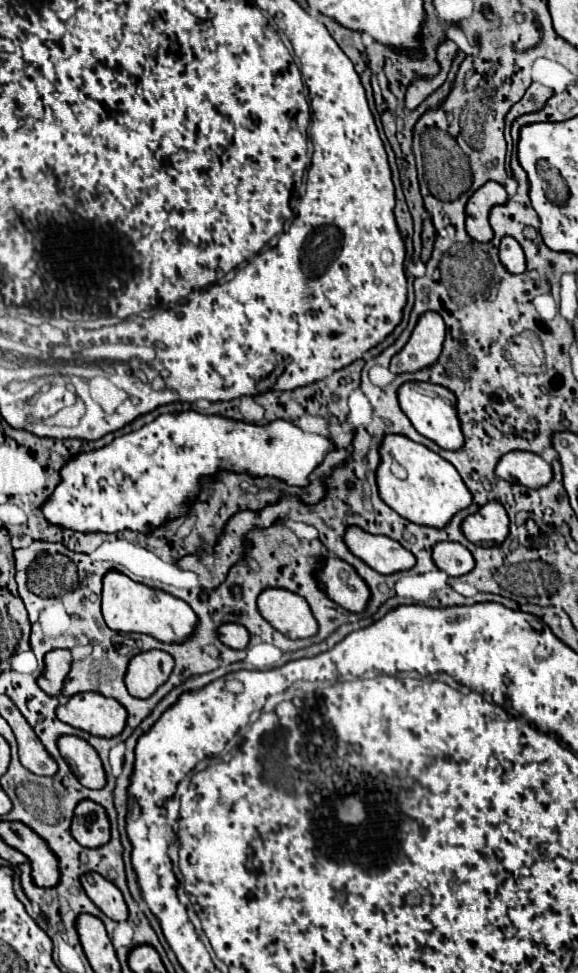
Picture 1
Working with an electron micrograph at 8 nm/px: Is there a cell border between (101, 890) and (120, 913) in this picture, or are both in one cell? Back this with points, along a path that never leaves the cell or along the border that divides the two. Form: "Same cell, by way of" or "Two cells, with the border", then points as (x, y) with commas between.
Same cell, by way of (108, 901)

